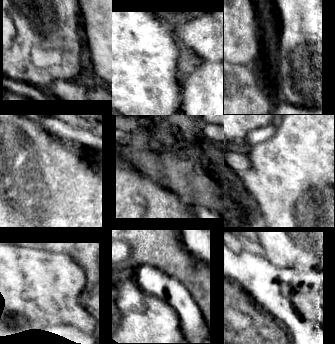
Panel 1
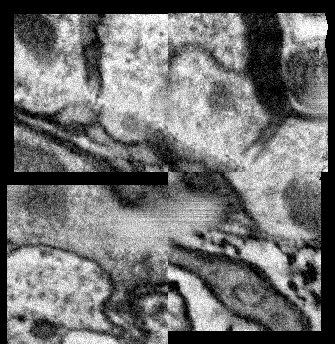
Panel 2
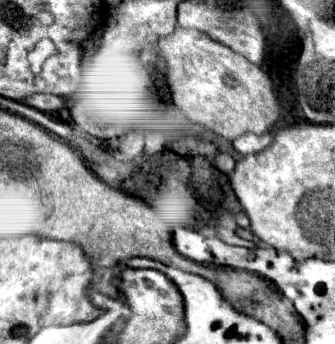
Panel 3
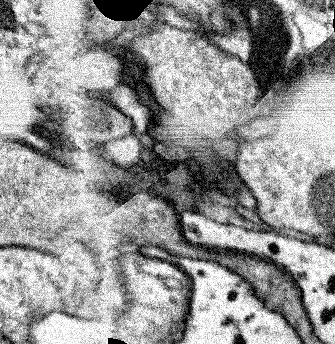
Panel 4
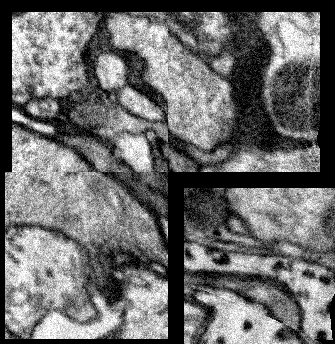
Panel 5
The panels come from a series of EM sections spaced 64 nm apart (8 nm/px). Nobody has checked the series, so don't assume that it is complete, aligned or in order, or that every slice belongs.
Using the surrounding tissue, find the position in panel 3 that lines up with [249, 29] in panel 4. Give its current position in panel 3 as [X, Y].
[259, 34]

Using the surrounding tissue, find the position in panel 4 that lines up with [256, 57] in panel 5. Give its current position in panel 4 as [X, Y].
[273, 46]

